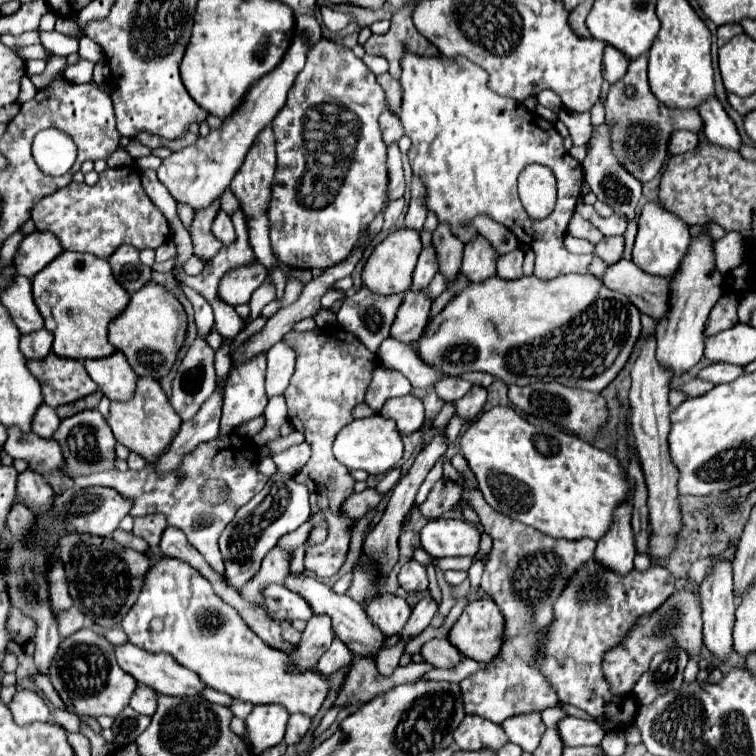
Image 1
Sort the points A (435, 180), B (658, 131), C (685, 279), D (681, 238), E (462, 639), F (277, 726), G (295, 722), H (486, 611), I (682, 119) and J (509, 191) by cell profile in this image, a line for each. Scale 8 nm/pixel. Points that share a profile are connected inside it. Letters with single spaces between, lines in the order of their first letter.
A J
B I
C
D
E H
F
G

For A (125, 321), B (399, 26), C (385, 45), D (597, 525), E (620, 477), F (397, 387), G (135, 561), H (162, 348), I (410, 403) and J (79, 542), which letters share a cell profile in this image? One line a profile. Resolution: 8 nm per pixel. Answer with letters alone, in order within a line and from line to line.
A H
B C
D E
F
G J
I

